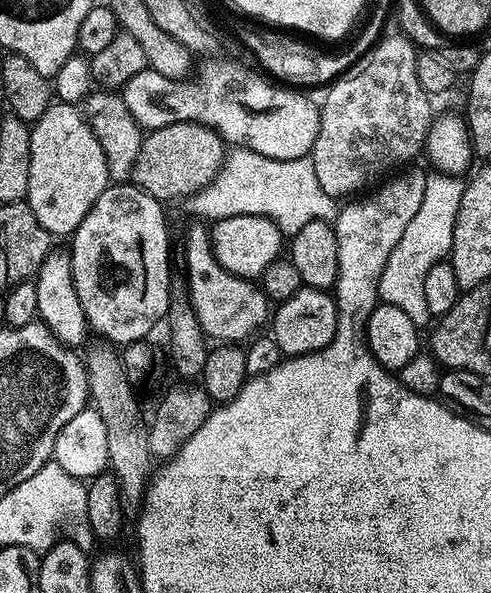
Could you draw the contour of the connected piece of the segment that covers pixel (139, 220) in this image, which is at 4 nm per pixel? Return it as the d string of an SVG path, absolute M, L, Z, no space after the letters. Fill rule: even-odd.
M130 181L111 183L70 236L77 301L81 301L88 328L109 343L146 340L147 334L166 320L173 268L163 207L160 200Z

